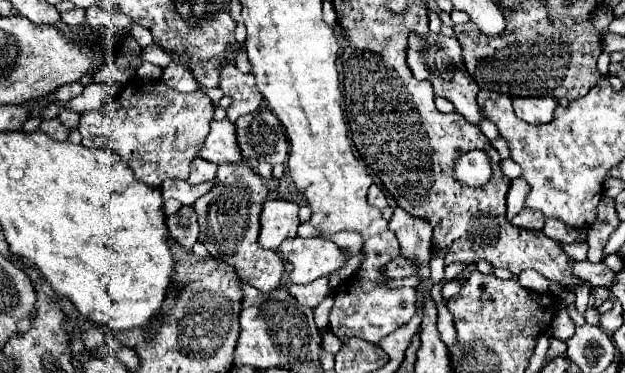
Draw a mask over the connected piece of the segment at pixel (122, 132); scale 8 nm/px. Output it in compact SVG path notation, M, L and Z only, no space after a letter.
M133 78L121 94L103 108L83 112L79 132L85 148L111 148L119 152L139 182L159 188L167 178L189 178L189 166L203 148L211 120L213 104L205 92L183 94L165 86L161 80Z

